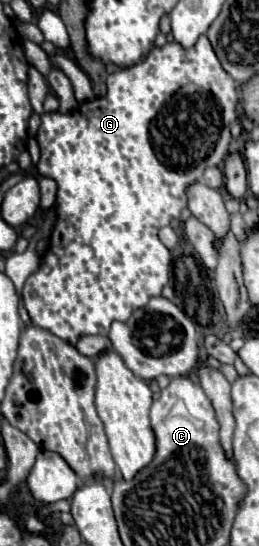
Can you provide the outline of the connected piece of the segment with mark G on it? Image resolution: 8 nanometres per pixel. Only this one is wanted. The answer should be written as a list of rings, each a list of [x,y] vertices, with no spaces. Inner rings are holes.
[[[202,35],[198,39],[198,43],[188,51],[184,51],[178,43],[172,41],[160,49],[154,47],[144,61],[108,75],[108,95],[106,97],[86,101],[70,113],[44,113],[42,115],[42,127],[38,129],[38,135],[36,135],[38,143],[40,143],[40,151],[42,151],[42,157],[38,161],[38,173],[44,177],[50,177],[58,183],[58,201],[56,201],[56,207],[58,207],[56,223],[58,225],[54,223],[54,229],[50,235],[50,247],[44,253],[38,271],[22,287],[22,301],[30,315],[32,325],[46,329],[46,331],[54,333],[56,337],[76,345],[78,339],[84,335],[108,335],[112,321],[126,323],[136,309],[144,307],[152,297],[162,295],[164,285],[170,281],[172,257],[170,257],[168,247],[158,239],[158,231],[160,231],[160,227],[170,225],[170,221],[174,217],[180,217],[182,209],[188,205],[186,189],[202,179],[204,169],[220,167],[224,163],[230,141],[232,141],[230,127],[234,121],[238,121],[238,115],[236,115],[238,103],[240,103],[240,95],[238,95],[236,81],[222,69],[212,45],[208,43],[206,35]]]

